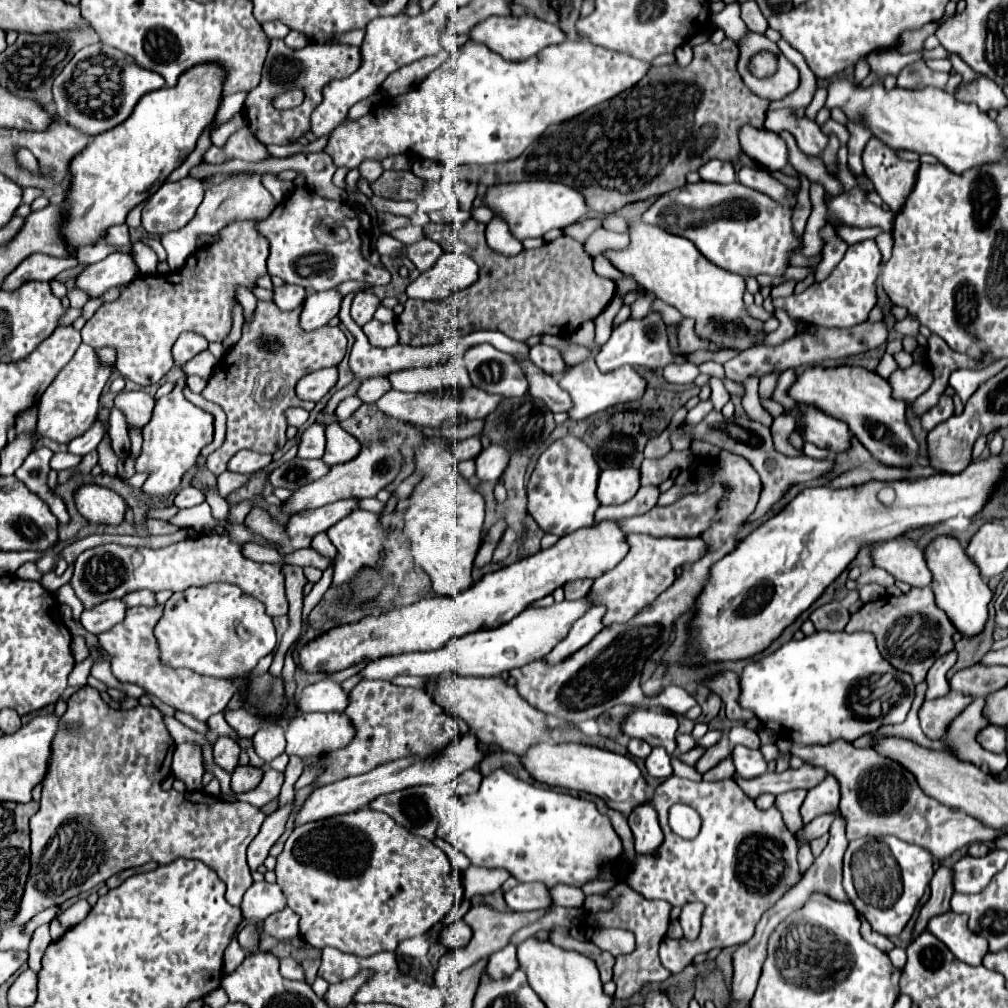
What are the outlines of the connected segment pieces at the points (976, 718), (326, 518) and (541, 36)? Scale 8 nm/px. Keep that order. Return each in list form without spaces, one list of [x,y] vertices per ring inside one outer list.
[[[975,698],[947,728],[945,740],[949,742],[953,754],[959,760],[981,764],[985,762],[993,772],[1003,772],[1007,766],[1007,754],[991,754],[979,746],[975,740],[977,732],[989,722],[983,718],[985,698]]]
[[[347,498],[315,510],[303,510],[287,522],[287,532],[291,536],[299,536],[299,534],[315,536],[323,530],[329,530],[335,522],[339,522],[357,508],[359,508],[359,498]]]
[[[491,16],[487,20],[483,20],[481,24],[477,24],[471,32],[469,32],[471,40],[479,40],[485,42],[493,52],[497,52],[499,56],[503,56],[505,60],[527,60],[529,56],[539,54],[539,50],[543,50],[549,44],[561,44],[565,42],[565,34],[563,30],[559,30],[557,26],[539,20],[535,16],[523,16],[523,18],[515,18],[515,16]]]

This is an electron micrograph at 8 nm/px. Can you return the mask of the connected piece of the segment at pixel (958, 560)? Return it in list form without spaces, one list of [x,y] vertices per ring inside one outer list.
[[[937,536],[927,544],[925,558],[933,574],[931,586],[935,592],[935,602],[941,606],[941,610],[945,610],[945,614],[951,618],[951,622],[957,626],[957,630],[963,636],[979,634],[987,622],[987,604],[991,602],[993,592],[989,590],[987,582],[981,578],[975,562],[967,558],[961,542],[953,536]]]

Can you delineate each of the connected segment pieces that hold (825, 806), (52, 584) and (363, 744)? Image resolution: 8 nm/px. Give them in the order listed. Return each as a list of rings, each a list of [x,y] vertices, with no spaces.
[[[827,776],[821,784],[807,792],[807,798],[801,806],[801,818],[809,824],[819,814],[833,814],[839,808],[839,784],[833,776]]]
[[[74,562],[70,564],[62,576],[54,572],[43,574],[40,584],[49,592],[56,592],[61,586],[69,583],[74,570]]]
[[[361,680],[349,692],[349,698],[351,702],[345,714],[353,720],[357,736],[343,750],[335,750],[325,756],[325,772],[315,780],[317,786],[347,776],[365,774],[379,764],[399,760],[411,754],[431,758],[431,754],[437,754],[443,746],[447,746],[447,742],[451,744],[451,740],[455,740],[455,736],[459,734],[457,722],[443,710],[439,710],[439,706],[429,698],[423,688],[393,686],[387,680]]]

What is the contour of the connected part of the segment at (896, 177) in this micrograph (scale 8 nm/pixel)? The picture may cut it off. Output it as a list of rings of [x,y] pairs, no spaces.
[[[871,138],[865,146],[863,168],[883,202],[893,212],[899,212],[903,198],[907,198],[907,194],[911,194],[911,186],[915,186],[915,170],[919,170],[919,162],[901,160],[895,156],[893,148]]]

